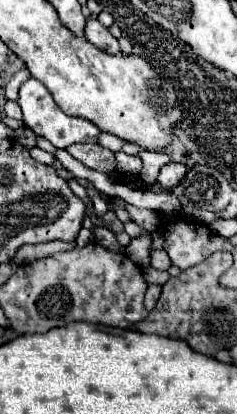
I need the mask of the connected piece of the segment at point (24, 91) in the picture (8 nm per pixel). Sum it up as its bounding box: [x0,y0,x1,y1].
[19,78,101,148]

